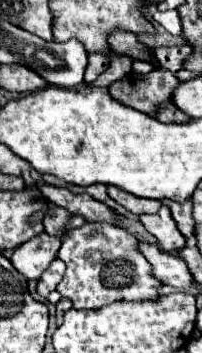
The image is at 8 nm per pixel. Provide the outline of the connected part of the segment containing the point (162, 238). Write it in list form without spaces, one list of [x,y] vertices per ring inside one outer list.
[[[162,206],[156,214],[142,214],[140,222],[158,240],[158,244],[164,252],[178,252],[180,248],[184,248],[186,240],[180,234],[180,230],[176,228],[176,222],[174,222],[168,206]]]

